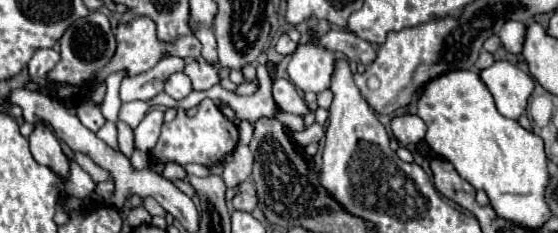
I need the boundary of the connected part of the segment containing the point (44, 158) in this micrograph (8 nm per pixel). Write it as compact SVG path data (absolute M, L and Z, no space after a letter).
M45 124L35 126L33 134L29 136L29 144L31 144L31 154L39 164L51 168L61 180L67 180L71 172L69 158L65 156L55 134Z

